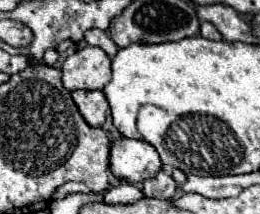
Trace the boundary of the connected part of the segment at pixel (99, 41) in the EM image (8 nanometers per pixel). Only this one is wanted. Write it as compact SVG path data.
M91 29L91 31L87 31L85 33L85 41L89 43L89 45L93 45L93 47L99 47L99 49L103 49L109 57L115 57L115 53L117 53L117 45L111 41L111 37L105 33L105 31L101 31L101 29Z

